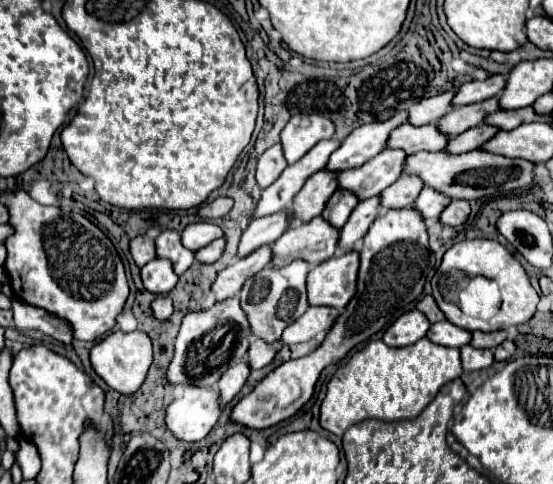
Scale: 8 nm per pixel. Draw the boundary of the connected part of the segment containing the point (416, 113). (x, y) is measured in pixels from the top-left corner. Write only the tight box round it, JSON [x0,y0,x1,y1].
[408,91,452,125]

